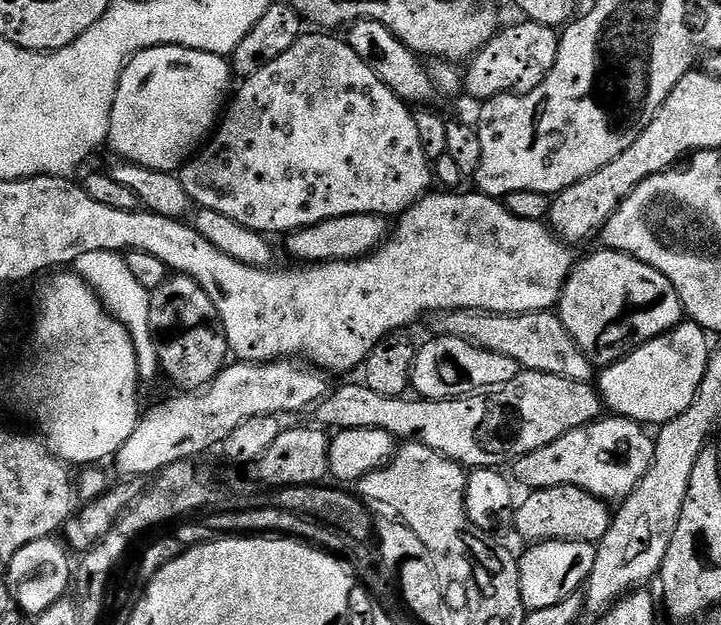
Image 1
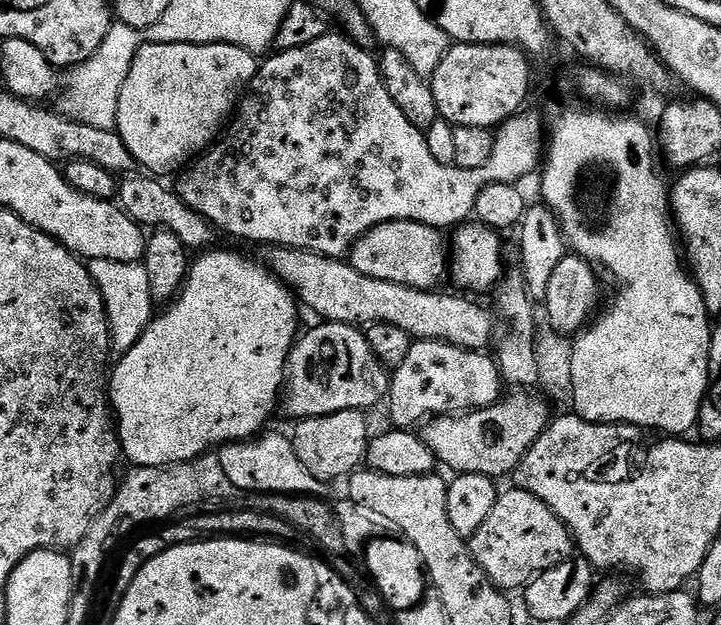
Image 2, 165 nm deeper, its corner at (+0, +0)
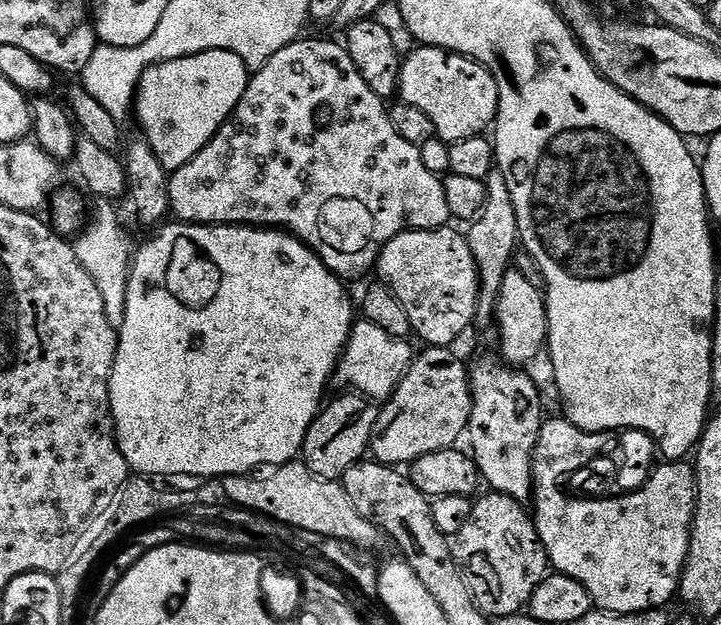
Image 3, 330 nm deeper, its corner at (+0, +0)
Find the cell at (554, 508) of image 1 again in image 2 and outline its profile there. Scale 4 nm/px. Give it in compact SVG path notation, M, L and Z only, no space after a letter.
M518 487L509 488L509 492L501 491L497 495L494 510L490 510L486 522L471 536L470 551L497 588L523 590L546 570L573 559L574 541L567 526L546 502Z

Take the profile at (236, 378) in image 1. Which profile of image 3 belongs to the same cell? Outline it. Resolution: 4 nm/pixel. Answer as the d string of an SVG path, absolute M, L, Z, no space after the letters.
M360 318L353 323L352 334L348 339L340 363L336 365L335 383L341 384L341 389L351 390L373 402L384 402L400 385L400 379L412 365L414 351L408 340L396 340L382 326Z

